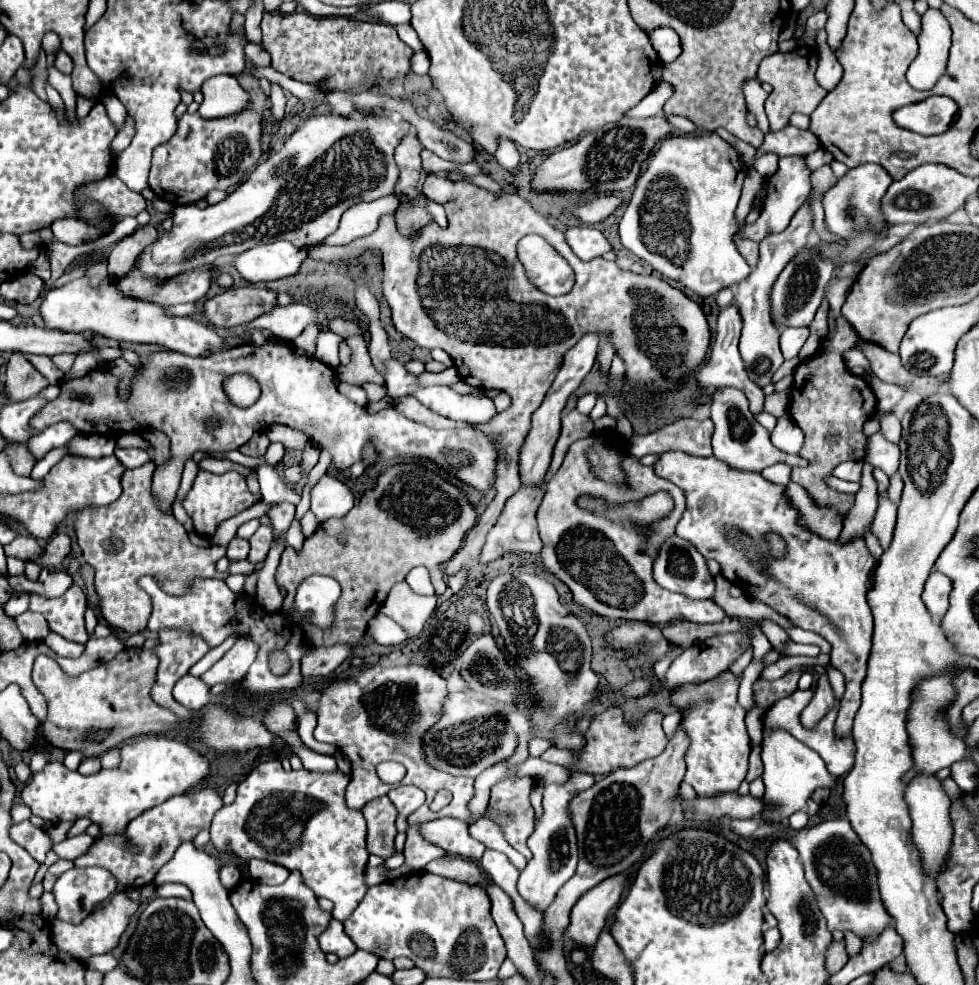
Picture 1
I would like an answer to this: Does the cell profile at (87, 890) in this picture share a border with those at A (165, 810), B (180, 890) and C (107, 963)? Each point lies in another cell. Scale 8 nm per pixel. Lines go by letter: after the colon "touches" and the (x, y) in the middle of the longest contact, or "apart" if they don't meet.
A: touches (99, 866)
B: apart
C: apart

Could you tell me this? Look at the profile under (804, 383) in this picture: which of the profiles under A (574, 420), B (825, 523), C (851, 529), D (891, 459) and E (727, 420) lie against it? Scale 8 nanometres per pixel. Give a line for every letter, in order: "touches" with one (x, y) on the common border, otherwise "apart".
A: apart
B: touches (814, 500)
C: touches (852, 506)
D: touches (867, 448)
E: touches (802, 459)

